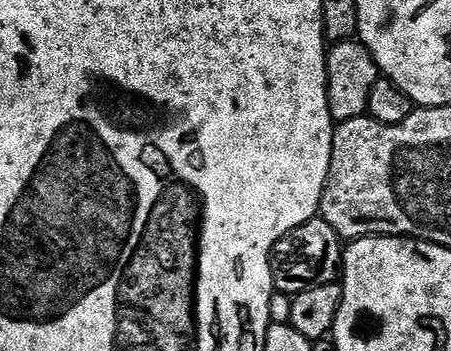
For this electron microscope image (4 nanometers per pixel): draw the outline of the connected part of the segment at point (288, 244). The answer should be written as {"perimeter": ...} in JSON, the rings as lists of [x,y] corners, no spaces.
{"perimeter":[[[318,217],[291,229],[291,233],[278,239],[269,264],[273,290],[282,295],[292,297],[307,289],[315,289],[315,285],[331,285],[343,275],[343,240],[325,219]]]}

